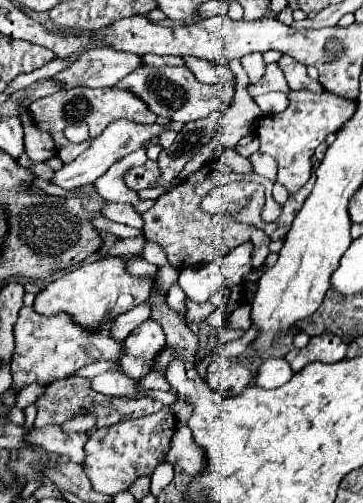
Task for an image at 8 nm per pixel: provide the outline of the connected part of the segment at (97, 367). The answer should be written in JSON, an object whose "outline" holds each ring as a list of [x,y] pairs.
{"outline":[[[98,361],[94,362],[93,364],[90,364],[89,366],[85,366],[85,368],[81,368],[81,370],[77,372],[77,375],[92,378],[111,369],[115,369],[119,372],[122,372],[118,363]]]}

